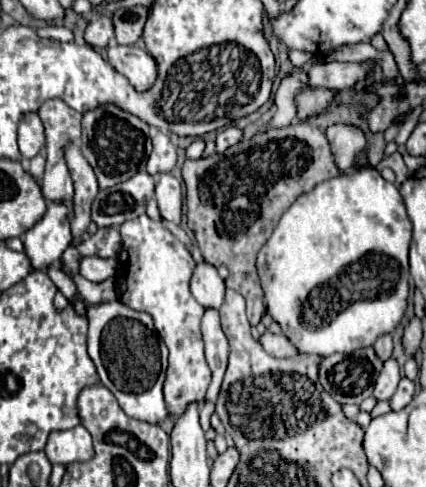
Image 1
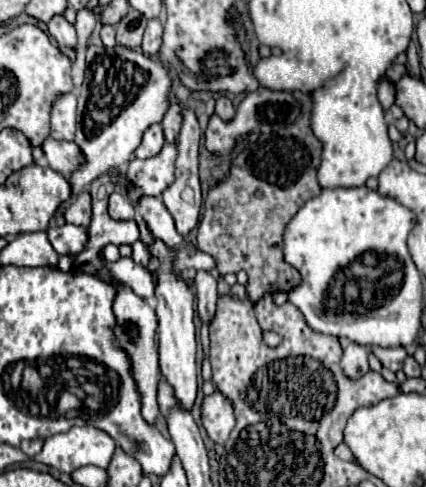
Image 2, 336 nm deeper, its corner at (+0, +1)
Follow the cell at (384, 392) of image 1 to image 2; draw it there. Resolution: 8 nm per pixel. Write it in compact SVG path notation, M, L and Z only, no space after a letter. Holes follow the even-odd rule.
M374 346L372 352L378 356L378 360L382 362L382 366L388 368L388 370L392 370L392 372L402 370L402 362L408 356L404 348L382 348L382 346Z

